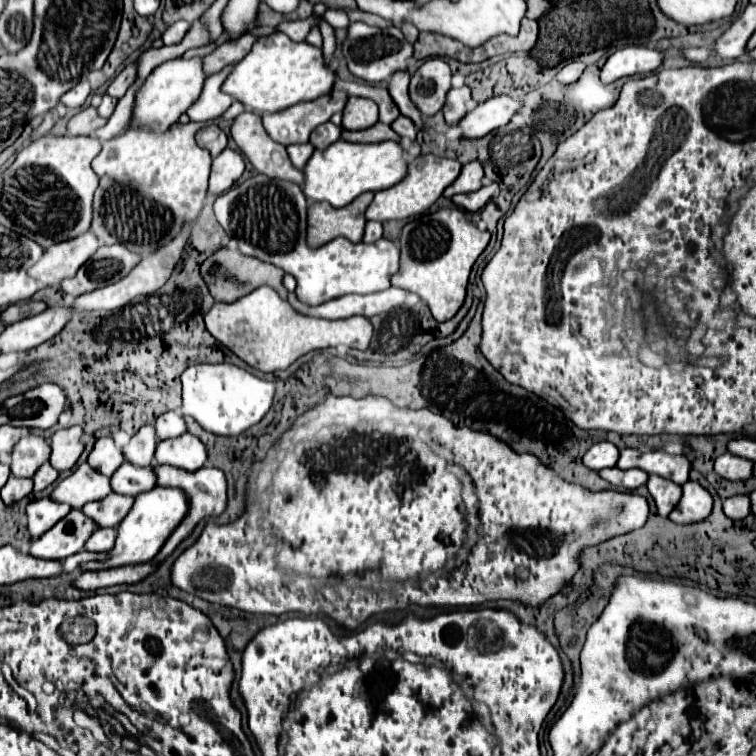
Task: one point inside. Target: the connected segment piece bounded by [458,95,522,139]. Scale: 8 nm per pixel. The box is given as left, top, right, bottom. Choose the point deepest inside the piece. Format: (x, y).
(496, 112)

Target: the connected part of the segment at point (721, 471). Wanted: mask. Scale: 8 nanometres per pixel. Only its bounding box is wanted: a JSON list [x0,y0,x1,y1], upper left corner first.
[714,453,752,481]

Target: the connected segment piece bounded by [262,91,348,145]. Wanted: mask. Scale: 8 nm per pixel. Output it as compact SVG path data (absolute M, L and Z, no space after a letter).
M332 91L314 101L300 101L284 111L266 113L262 115L262 121L268 135L282 145L308 143L310 133L318 125L330 121L334 113L342 111L346 99L346 91Z

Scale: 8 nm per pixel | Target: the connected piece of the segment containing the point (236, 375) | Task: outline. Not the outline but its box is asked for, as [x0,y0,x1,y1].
[182,363,274,435]

